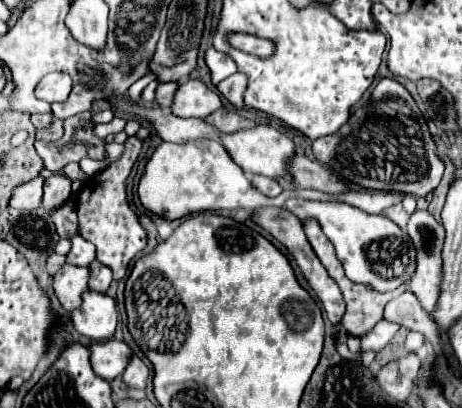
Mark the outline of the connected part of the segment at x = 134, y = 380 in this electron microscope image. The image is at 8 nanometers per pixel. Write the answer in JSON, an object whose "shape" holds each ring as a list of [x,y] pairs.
{"shape":[[[132,356],[128,368],[126,368],[124,374],[122,374],[122,380],[124,380],[130,388],[144,390],[148,378],[150,378],[150,368],[148,368],[138,356]]]}

